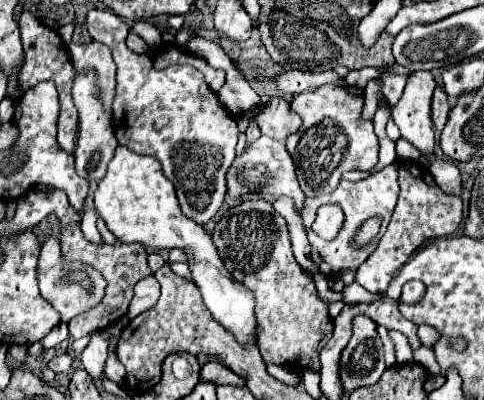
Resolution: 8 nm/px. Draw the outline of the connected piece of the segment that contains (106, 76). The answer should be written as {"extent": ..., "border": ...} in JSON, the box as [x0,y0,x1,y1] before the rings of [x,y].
{"extent":[68,41,115,109],"border":[[[89,41],[85,45],[70,43],[68,46],[74,69],[81,71],[85,67],[93,67],[99,77],[101,101],[107,109],[111,109],[113,95],[115,95],[115,61],[107,45],[99,41]]]}

